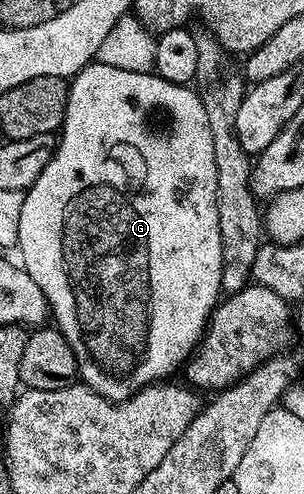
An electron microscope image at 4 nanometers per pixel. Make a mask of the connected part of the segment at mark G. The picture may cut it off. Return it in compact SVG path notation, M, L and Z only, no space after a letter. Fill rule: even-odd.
M92 62L85 65L81 71L75 73L67 89L67 105L63 115L63 127L57 136L55 145L55 155L41 170L41 174L27 189L23 197L21 206L21 226L19 227L19 243L17 252L23 255L21 259L22 267L26 268L33 282L41 286L49 305L50 315L57 325L64 338L69 342L69 346L75 355L75 361L79 367L78 379L92 388L97 394L104 396L106 400L121 401L127 400L134 392L140 392L149 384L158 384L166 381L175 371L180 371L181 365L195 351L198 343L203 338L203 329L207 326L207 321L211 319L211 313L215 311L215 305L220 303L221 293L223 292L223 251L221 250L221 230L219 229L219 219L217 218L217 162L213 158L213 134L209 134L209 122L205 115L205 106L201 106L201 98L194 87L186 84L174 84L165 78L161 78L154 71L134 72L133 70L121 70L117 66L106 62Z

